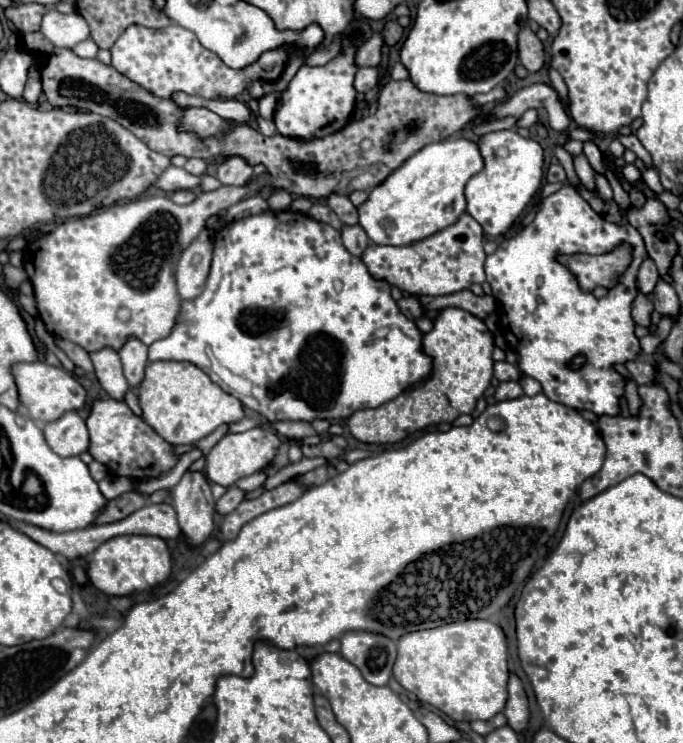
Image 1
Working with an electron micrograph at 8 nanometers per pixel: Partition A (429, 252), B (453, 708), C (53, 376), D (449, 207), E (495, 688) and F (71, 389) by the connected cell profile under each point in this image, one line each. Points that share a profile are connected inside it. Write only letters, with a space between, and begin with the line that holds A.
A
B E
C F
D

